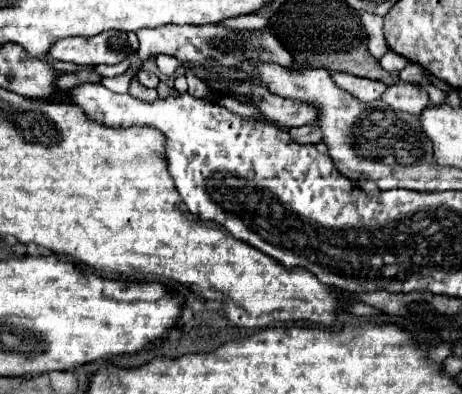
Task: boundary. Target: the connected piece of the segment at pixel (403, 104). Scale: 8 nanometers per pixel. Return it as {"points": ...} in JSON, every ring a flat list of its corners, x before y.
{"points":[[410,83,390,85,390,87,384,91,382,101,384,101,390,109,406,111,406,113,412,113,412,115,418,115,420,109,424,109,424,107,430,105,428,93,426,93,424,89,412,87]]}

